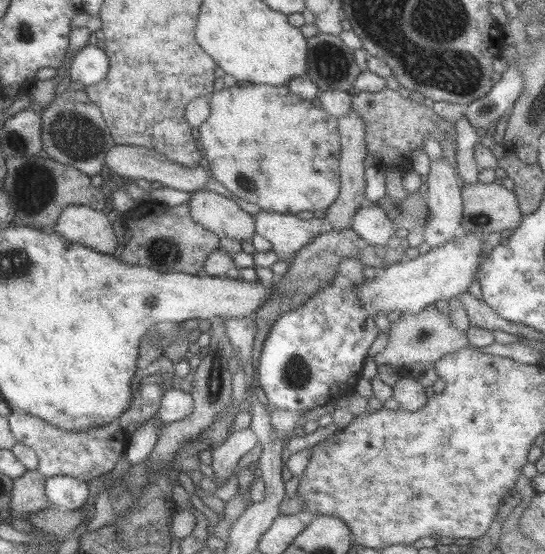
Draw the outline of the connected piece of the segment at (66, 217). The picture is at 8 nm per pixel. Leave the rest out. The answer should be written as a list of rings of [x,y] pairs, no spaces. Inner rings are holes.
[[[67,205],[52,230],[73,244],[83,244],[103,254],[112,255],[119,246],[113,222],[91,206]]]

